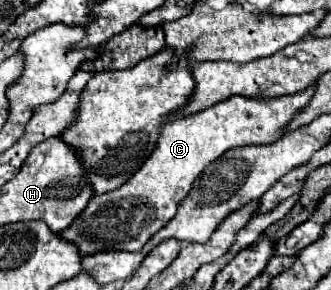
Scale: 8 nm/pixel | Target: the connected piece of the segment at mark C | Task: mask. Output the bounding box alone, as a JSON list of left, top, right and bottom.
[61,84,315,256]

